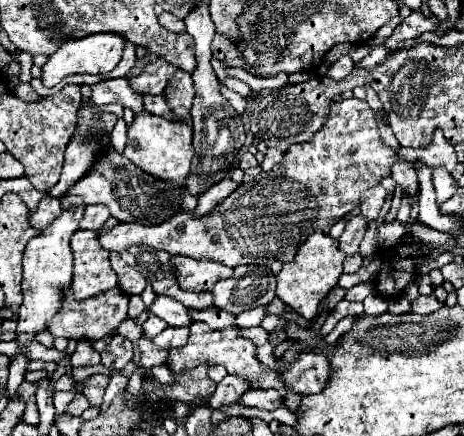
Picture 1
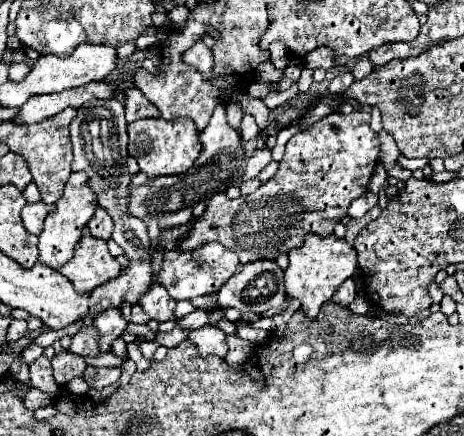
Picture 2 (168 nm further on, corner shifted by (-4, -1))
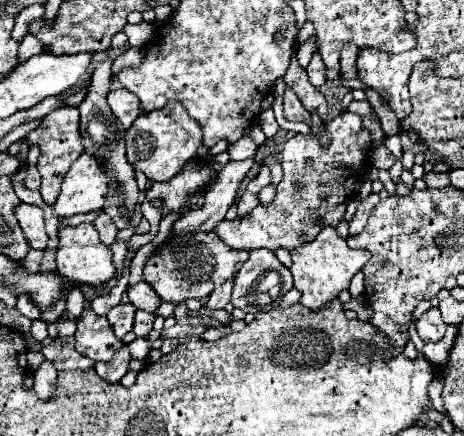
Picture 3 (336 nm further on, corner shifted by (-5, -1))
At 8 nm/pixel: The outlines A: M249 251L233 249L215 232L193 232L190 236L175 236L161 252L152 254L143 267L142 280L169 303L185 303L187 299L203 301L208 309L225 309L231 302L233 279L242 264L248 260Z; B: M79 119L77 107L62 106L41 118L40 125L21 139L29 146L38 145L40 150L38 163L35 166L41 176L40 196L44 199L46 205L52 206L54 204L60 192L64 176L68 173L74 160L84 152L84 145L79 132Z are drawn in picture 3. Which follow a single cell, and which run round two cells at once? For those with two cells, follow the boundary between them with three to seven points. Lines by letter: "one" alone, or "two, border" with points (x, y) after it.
A: two, border (232, 280), (225, 280), (217, 285), (204, 301)
B: one

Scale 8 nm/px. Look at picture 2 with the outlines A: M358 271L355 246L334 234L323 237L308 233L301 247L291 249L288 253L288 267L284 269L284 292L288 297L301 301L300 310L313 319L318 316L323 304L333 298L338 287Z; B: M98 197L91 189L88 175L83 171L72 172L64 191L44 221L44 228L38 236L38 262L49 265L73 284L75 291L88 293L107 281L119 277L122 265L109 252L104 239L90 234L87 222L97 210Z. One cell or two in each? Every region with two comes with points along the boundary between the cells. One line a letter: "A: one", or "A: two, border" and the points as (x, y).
A: one
B: two, border (86, 226), (81, 230), (81, 236), (74, 245), (71, 257), (56, 269)

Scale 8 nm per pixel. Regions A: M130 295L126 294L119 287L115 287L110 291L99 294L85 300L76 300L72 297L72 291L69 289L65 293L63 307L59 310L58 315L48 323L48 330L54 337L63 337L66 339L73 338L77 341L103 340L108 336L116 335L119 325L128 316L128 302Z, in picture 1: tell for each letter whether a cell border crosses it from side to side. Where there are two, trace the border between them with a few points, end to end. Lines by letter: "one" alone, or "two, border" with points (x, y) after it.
A: one

